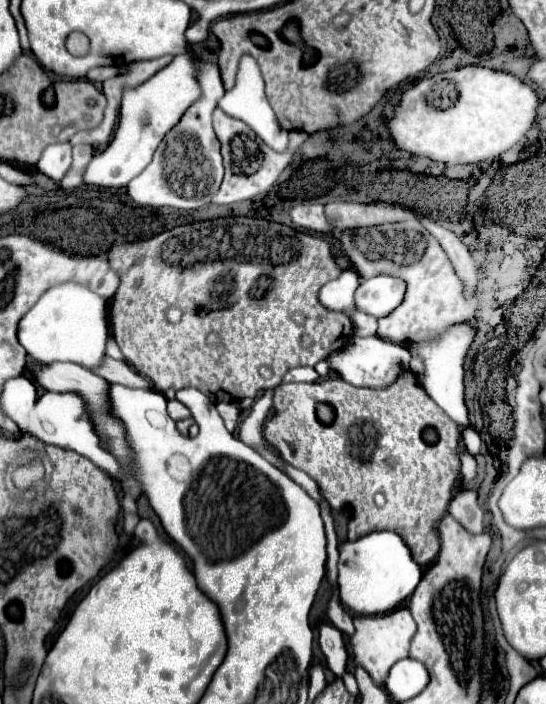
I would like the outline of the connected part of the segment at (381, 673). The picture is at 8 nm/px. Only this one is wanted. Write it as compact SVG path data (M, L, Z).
M402 606L402 608L396 608L386 614L378 614L378 616L354 616L354 626L356 626L356 634L350 638L354 664L362 666L370 674L374 684L382 686L386 682L388 670L398 660L408 656L410 640L416 632L416 622L414 622L410 610Z

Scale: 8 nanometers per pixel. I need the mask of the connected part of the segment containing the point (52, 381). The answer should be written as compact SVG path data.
M52 362L52 364L34 364L30 368L30 374L34 378L34 382L48 390L48 392L78 392L86 404L90 406L90 412L92 412L92 418L96 422L96 428L98 428L98 434L100 436L108 436L110 440L104 444L108 446L110 452L118 454L122 460L128 456L128 446L126 446L126 438L124 438L124 428L118 420L114 420L110 414L108 414L108 382L96 374L92 374L90 370L86 370L84 366L78 366L78 364L70 364L70 362Z

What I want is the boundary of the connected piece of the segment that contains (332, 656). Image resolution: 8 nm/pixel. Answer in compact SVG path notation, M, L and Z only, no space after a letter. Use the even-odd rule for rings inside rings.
M322 624L318 644L320 644L322 654L326 656L326 664L332 670L332 674L336 678L342 678L348 666L348 650L344 644L342 632L332 624Z

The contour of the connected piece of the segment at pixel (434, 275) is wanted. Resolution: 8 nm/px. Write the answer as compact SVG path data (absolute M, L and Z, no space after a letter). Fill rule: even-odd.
M404 220L398 224L382 224L358 230L346 230L340 238L344 252L356 266L362 278L378 274L390 274L406 282L404 304L394 308L386 318L378 320L378 336L396 344L424 342L426 338L438 336L446 326L472 320L476 312L476 298L466 300L462 294L462 282L454 274L454 268L444 254L442 246L430 232L420 226L418 220ZM406 260L418 260L406 266Z

